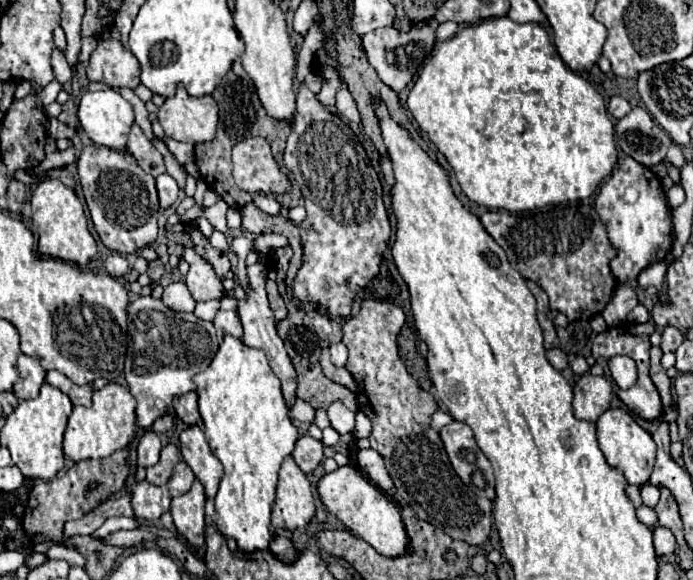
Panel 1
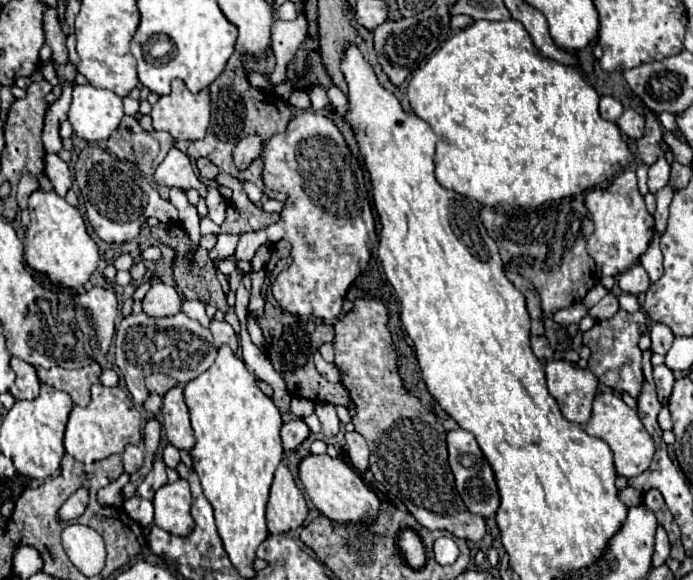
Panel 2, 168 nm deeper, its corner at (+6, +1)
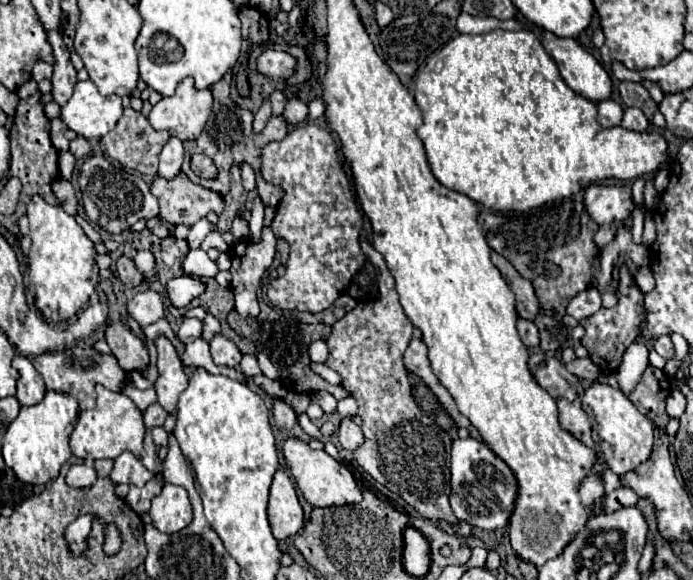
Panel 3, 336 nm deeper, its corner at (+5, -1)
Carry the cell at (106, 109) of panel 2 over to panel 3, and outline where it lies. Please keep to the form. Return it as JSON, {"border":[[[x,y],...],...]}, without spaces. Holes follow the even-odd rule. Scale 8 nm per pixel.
{"border":[[[92,80],[76,82],[72,98],[62,106],[62,122],[84,138],[102,138],[122,116],[122,98],[102,96]]]}

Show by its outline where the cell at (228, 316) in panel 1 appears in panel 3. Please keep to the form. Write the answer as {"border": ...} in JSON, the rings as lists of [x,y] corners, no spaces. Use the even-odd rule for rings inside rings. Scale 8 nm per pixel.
{"border":[[[216,334],[214,340],[210,342],[210,354],[212,354],[212,360],[214,364],[218,366],[228,366],[228,368],[236,368],[240,364],[240,350],[224,336]]]}

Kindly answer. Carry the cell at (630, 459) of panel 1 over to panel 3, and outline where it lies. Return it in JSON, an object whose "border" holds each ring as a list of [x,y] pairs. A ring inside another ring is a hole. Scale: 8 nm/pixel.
{"border":[[[592,382],[582,396],[582,406],[592,422],[592,440],[602,448],[606,464],[614,474],[620,476],[624,472],[630,472],[638,464],[648,460],[654,438],[652,422],[628,400],[628,396],[608,384]]]}

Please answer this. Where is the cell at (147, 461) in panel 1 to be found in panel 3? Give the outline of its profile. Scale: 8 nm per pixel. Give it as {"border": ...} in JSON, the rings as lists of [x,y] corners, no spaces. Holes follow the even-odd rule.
{"border":[[[130,452],[120,454],[114,460],[112,472],[110,472],[110,480],[114,484],[134,484],[134,486],[144,486],[150,478],[154,478],[154,474],[150,470],[144,468],[144,464]]]}

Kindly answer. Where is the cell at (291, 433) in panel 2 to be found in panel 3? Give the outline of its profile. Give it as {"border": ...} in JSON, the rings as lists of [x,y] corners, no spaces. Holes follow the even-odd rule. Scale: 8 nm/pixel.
{"border":[[[274,398],[274,402],[272,402],[272,418],[274,418],[274,424],[278,428],[284,428],[284,430],[290,430],[296,424],[296,412],[282,398]]]}

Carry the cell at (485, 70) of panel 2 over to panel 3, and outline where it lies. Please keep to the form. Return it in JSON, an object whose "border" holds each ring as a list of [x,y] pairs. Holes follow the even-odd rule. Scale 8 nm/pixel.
{"border":[[[492,30],[486,34],[458,34],[454,40],[450,40],[440,52],[432,54],[426,64],[416,74],[416,86],[414,86],[414,98],[416,104],[422,110],[422,126],[418,128],[418,138],[424,142],[426,156],[430,162],[430,168],[440,184],[444,184],[450,190],[456,190],[460,194],[466,194],[474,202],[482,204],[488,210],[496,212],[526,212],[530,208],[538,208],[546,202],[568,198],[576,192],[580,192],[586,184],[602,180],[602,178],[618,178],[618,180],[634,180],[644,174],[656,174],[666,162],[668,162],[668,142],[658,132],[634,132],[626,128],[602,128],[596,122],[596,104],[588,98],[574,92],[560,76],[556,62],[550,58],[550,54],[544,50],[542,42],[530,32],[530,30]]]}

